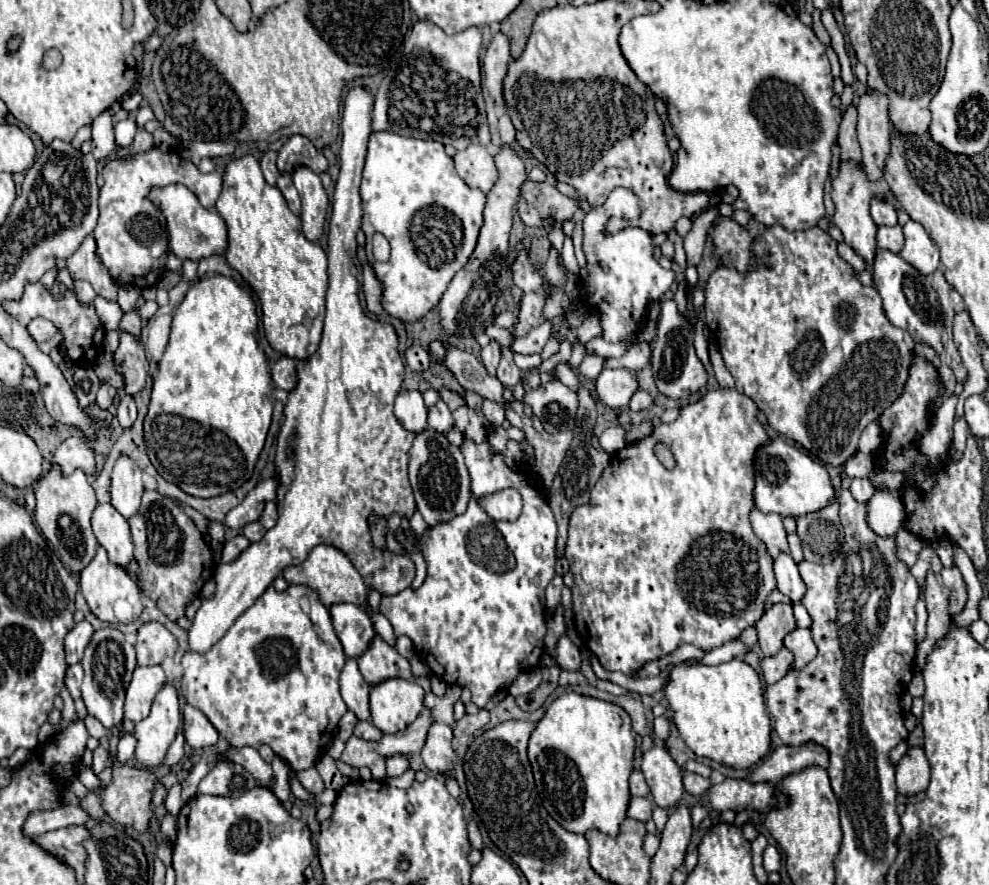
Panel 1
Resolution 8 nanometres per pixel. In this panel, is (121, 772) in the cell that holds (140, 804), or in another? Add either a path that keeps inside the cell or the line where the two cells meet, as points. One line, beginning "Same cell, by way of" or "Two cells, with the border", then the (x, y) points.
Same cell, by way of (130, 790)

